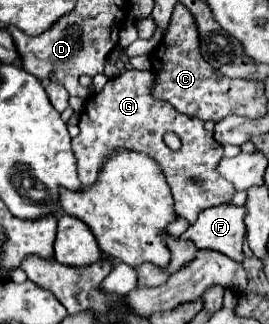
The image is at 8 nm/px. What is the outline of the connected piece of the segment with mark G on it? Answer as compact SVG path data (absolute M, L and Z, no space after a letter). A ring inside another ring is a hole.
M132 69L110 79L98 95L92 95L80 117L80 133L72 139L72 149L78 161L78 179L84 187L96 181L96 173L106 155L114 153L118 147L128 151L138 151L150 155L166 175L172 189L174 211L194 223L200 211L206 207L228 203L234 195L234 187L216 173L216 165L222 159L222 145L216 143L204 131L204 121L182 115L166 101L158 101L151 95L154 75L151 71ZM166 133L176 133L182 141L178 151L172 151L164 143Z

